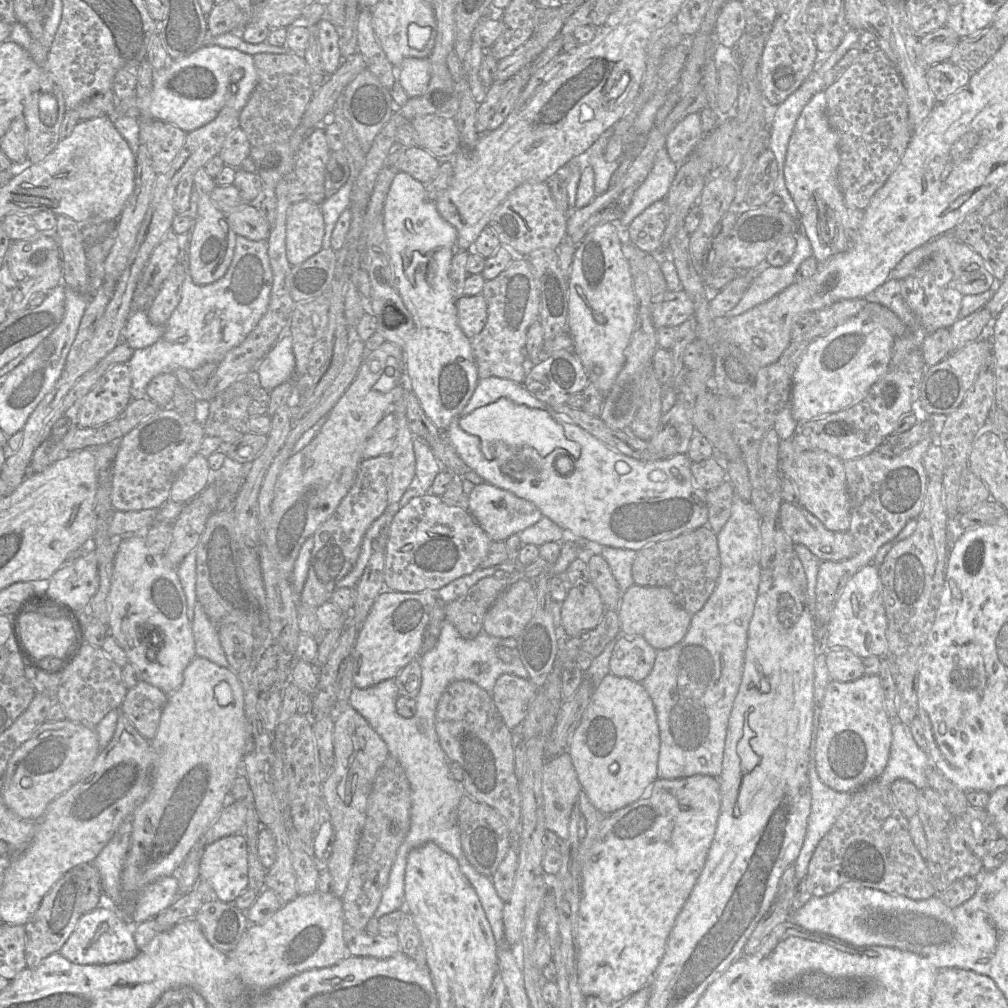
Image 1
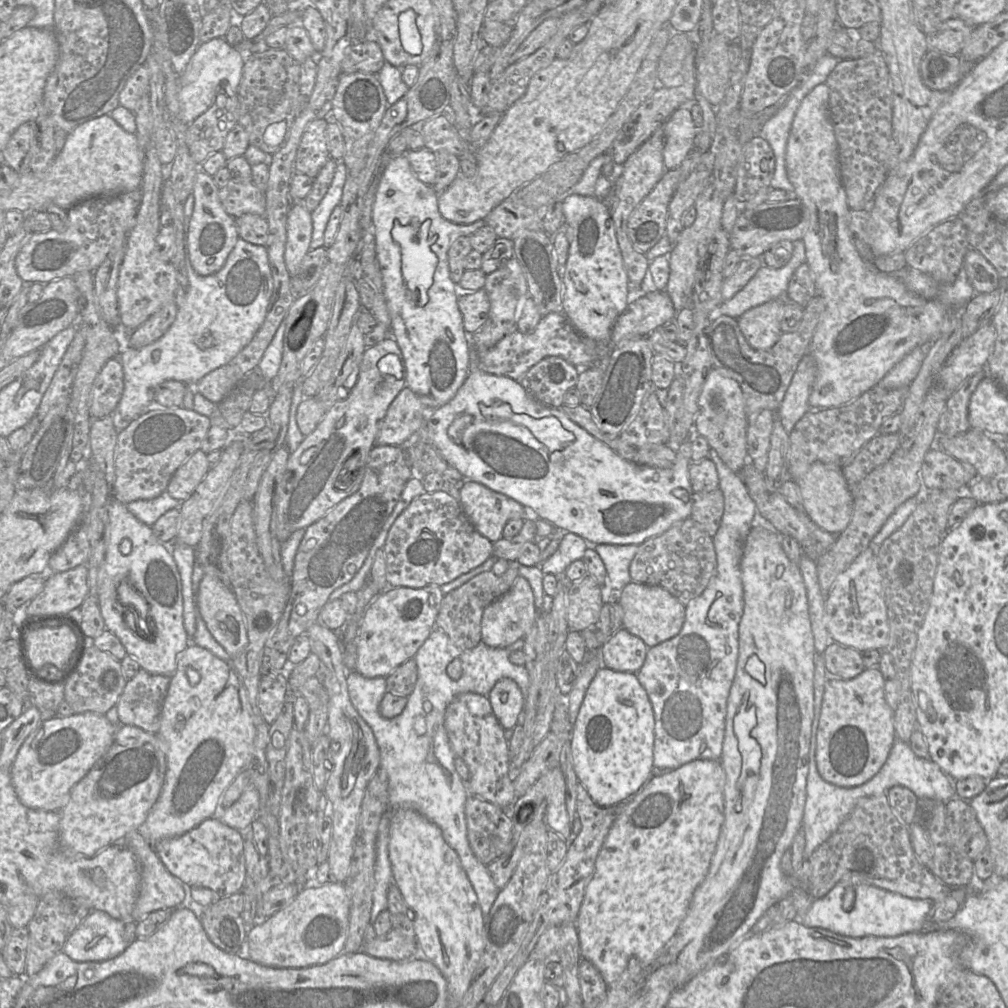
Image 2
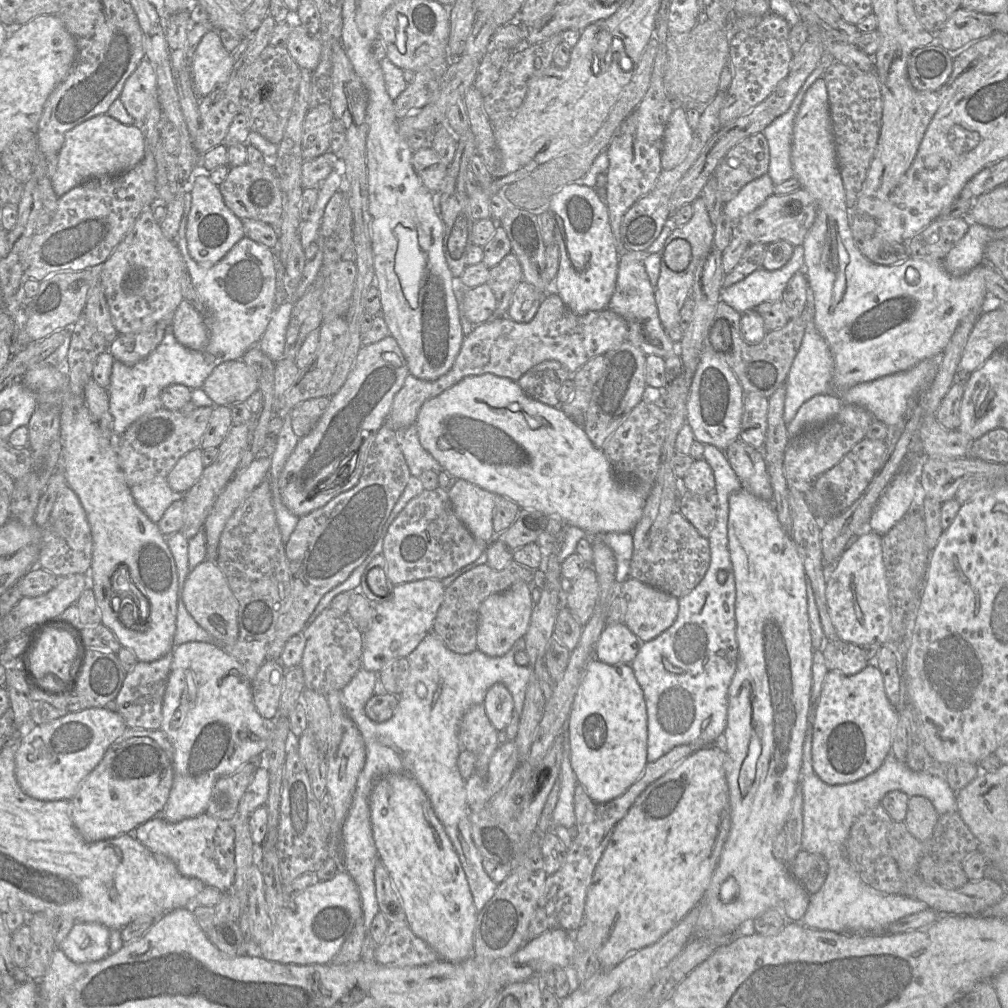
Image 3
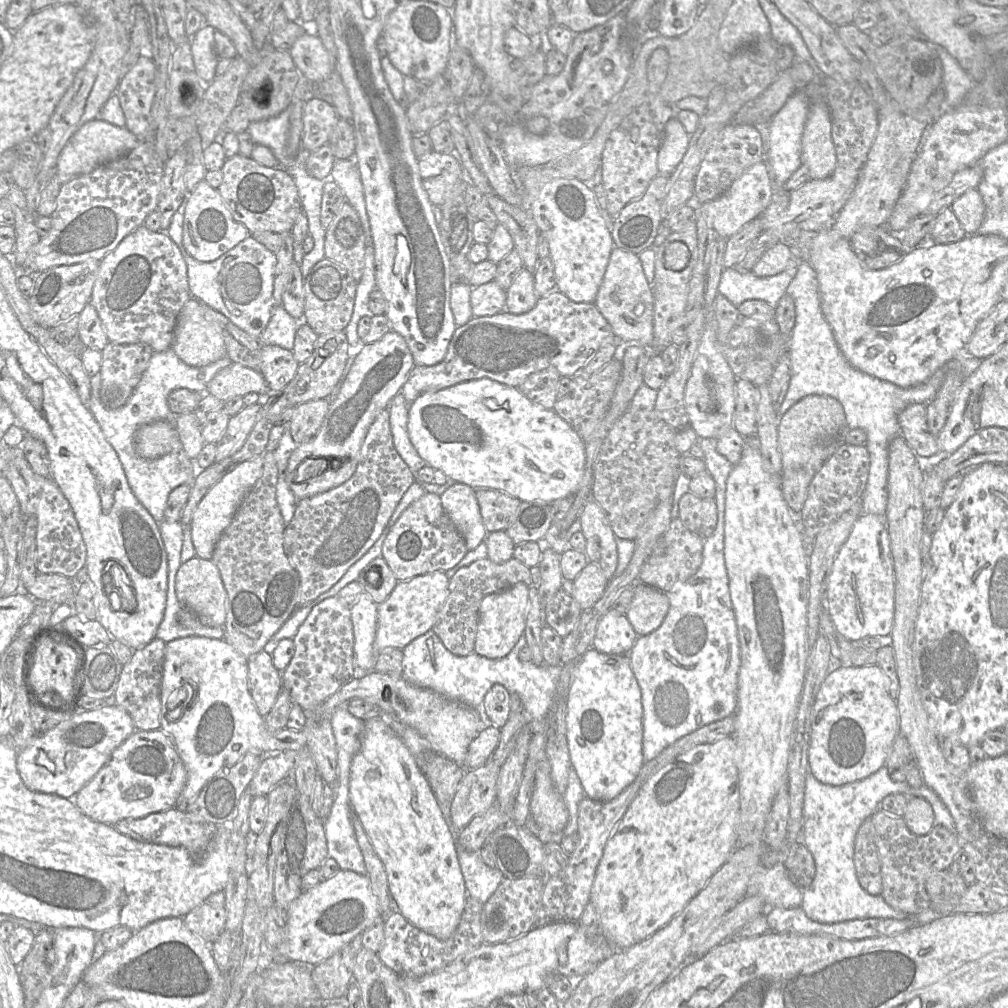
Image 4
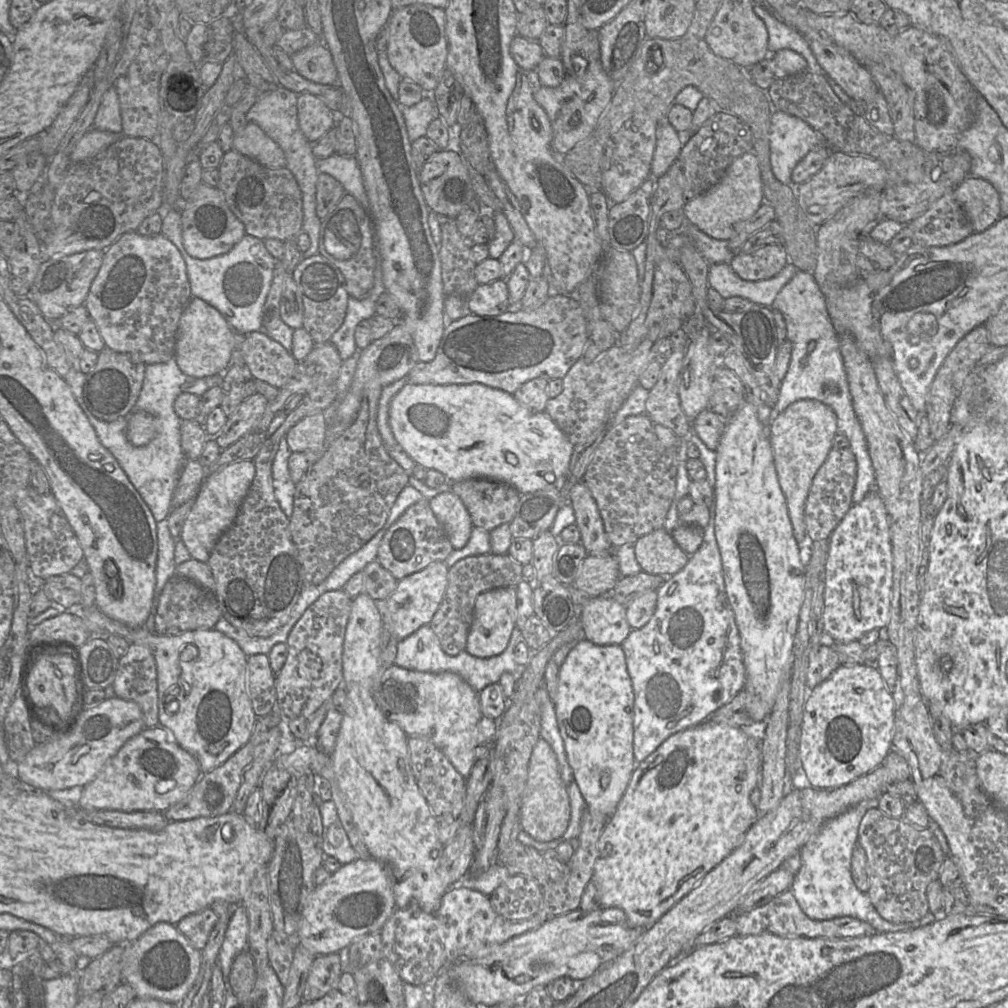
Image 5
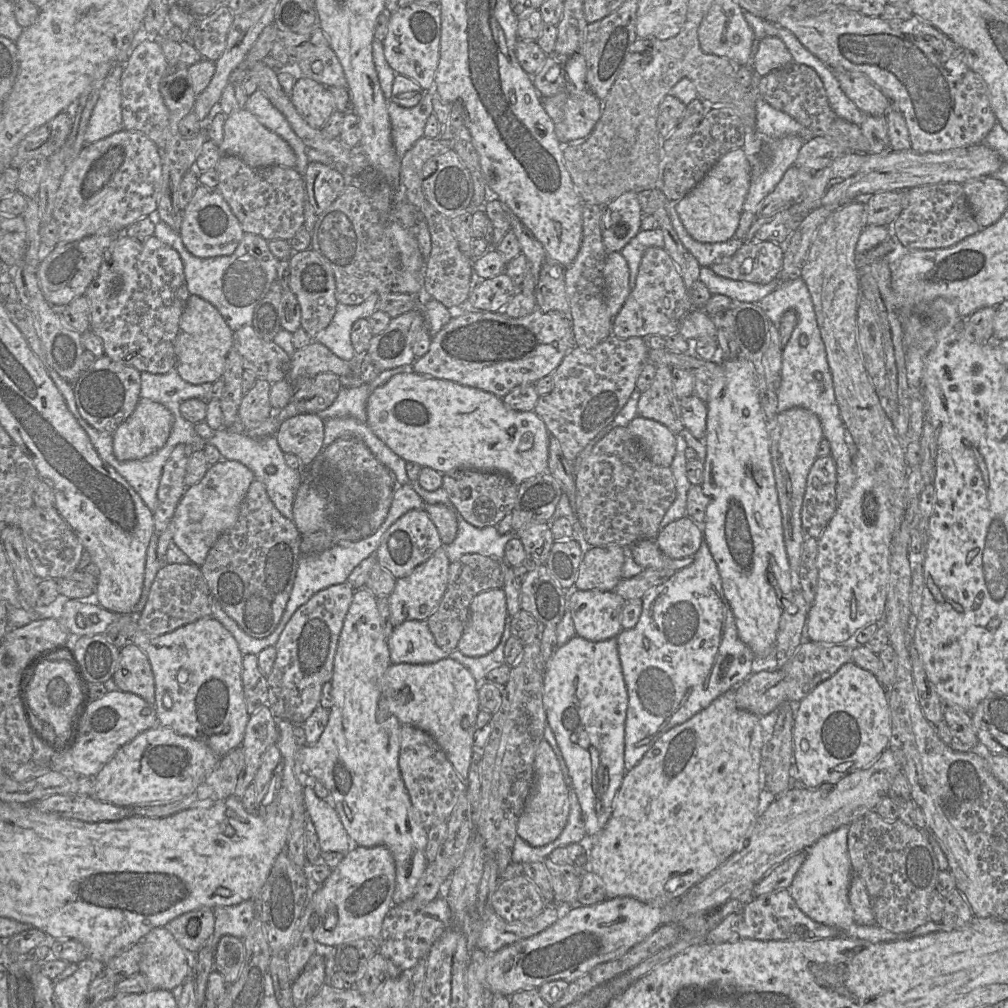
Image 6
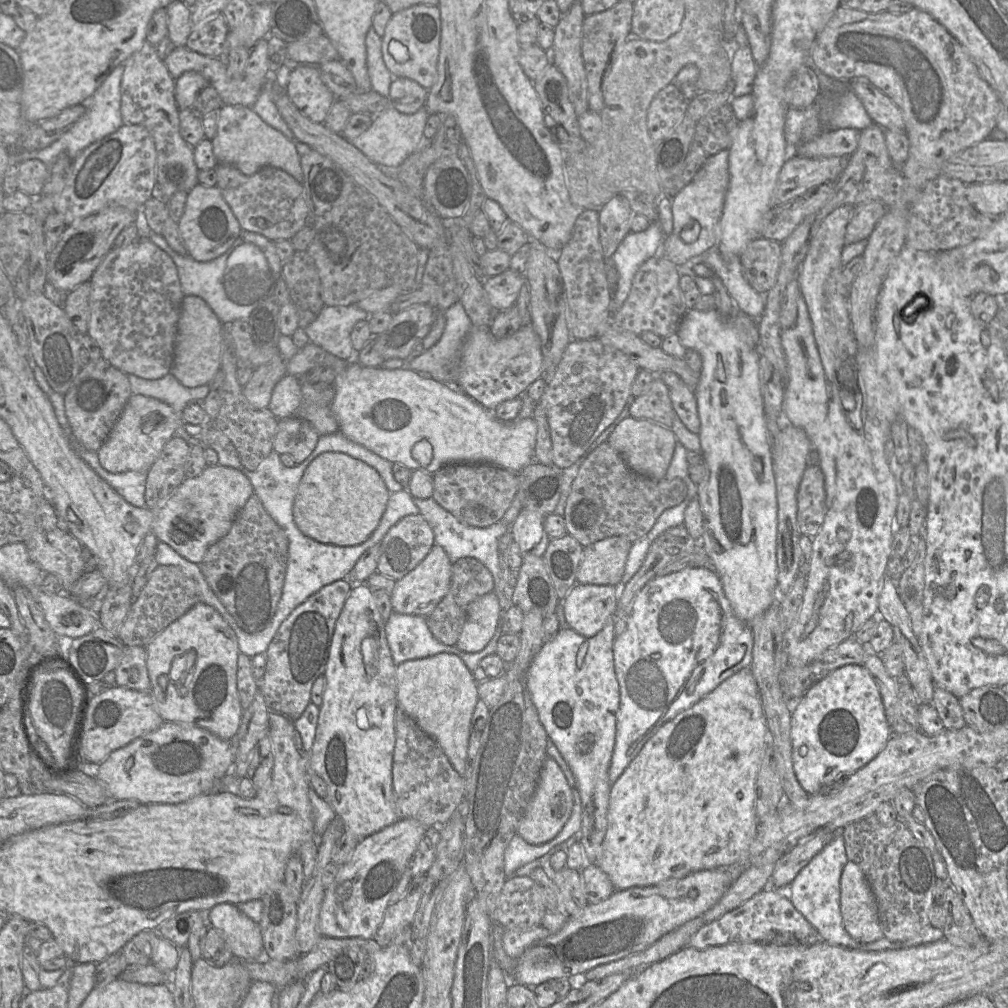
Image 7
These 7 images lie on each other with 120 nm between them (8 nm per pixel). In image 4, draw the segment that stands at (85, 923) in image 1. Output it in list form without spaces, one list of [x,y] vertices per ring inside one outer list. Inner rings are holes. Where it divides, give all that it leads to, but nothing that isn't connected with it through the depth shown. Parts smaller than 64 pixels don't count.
[[[81,927],[62,928],[54,933],[56,961],[50,966],[49,974],[57,976],[60,986],[75,987],[93,963],[98,934]]]

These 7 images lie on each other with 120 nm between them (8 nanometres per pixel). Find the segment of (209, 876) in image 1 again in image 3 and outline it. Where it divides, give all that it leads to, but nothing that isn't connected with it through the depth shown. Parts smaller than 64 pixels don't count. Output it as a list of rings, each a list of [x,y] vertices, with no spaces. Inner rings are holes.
[[[202,813],[170,823],[158,815],[139,825],[133,836],[152,852],[171,859],[183,876],[198,879],[223,893],[231,890],[236,871],[233,821]]]

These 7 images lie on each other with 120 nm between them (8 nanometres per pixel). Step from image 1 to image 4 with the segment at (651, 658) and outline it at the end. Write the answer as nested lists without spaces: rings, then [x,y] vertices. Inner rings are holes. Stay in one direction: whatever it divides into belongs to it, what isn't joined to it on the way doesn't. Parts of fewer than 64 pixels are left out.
[[[609,609],[597,625],[593,648],[602,653],[628,655],[637,638],[627,616]]]

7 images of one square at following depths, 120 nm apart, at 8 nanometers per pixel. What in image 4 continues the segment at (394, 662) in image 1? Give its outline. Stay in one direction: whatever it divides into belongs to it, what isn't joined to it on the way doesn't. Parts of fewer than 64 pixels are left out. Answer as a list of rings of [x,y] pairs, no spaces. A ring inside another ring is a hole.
[[[434,571],[398,581],[389,597],[378,604],[375,654],[389,647],[403,650],[414,639],[431,630],[448,596],[449,581],[445,571]]]

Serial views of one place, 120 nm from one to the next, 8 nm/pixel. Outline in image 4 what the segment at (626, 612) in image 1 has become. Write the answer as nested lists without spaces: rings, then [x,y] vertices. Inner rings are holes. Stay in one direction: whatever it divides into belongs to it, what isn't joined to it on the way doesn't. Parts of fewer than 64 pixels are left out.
[[[635,583],[634,597],[626,616],[638,636],[655,631],[669,610],[669,598],[654,587]]]

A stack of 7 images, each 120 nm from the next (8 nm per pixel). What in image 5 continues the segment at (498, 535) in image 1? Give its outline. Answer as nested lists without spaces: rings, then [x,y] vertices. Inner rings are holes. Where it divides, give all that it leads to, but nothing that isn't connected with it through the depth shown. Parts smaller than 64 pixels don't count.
[[[446,492],[437,495],[433,499],[429,500],[429,505],[438,519],[446,530],[450,542],[454,549],[461,549],[468,543],[471,532],[473,529],[472,519],[467,511],[462,500],[453,492]]]

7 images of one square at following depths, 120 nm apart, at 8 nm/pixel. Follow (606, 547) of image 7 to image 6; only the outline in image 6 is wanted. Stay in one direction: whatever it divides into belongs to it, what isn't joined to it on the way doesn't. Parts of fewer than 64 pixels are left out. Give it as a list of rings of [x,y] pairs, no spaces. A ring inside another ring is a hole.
[[[589,547],[583,554],[574,586],[580,590],[614,591],[622,579],[624,547]]]

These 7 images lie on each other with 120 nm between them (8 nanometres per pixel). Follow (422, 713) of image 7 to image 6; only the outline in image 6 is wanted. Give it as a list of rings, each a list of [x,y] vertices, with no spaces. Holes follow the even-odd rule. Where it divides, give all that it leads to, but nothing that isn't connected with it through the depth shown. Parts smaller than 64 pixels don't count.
[[[450,658],[429,664],[392,664],[382,679],[379,710],[383,716],[396,716],[402,725],[427,732],[466,782],[473,754],[474,729],[481,709],[479,685],[467,667]]]

